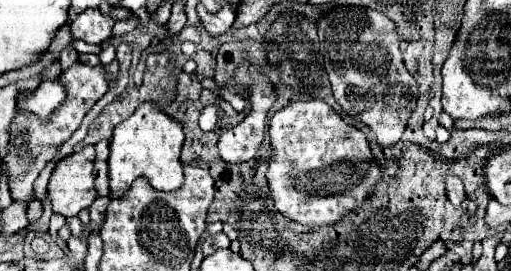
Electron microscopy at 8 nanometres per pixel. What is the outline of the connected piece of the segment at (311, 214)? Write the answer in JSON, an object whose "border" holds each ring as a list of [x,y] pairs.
{"border":[[[320,99],[306,103],[290,103],[288,107],[276,111],[270,119],[268,133],[272,155],[266,175],[276,209],[288,219],[294,219],[310,227],[332,225],[346,213],[350,213],[354,207],[358,207],[370,195],[376,181],[380,179],[380,169],[368,147],[366,135],[360,129],[344,123],[344,119]]]}

